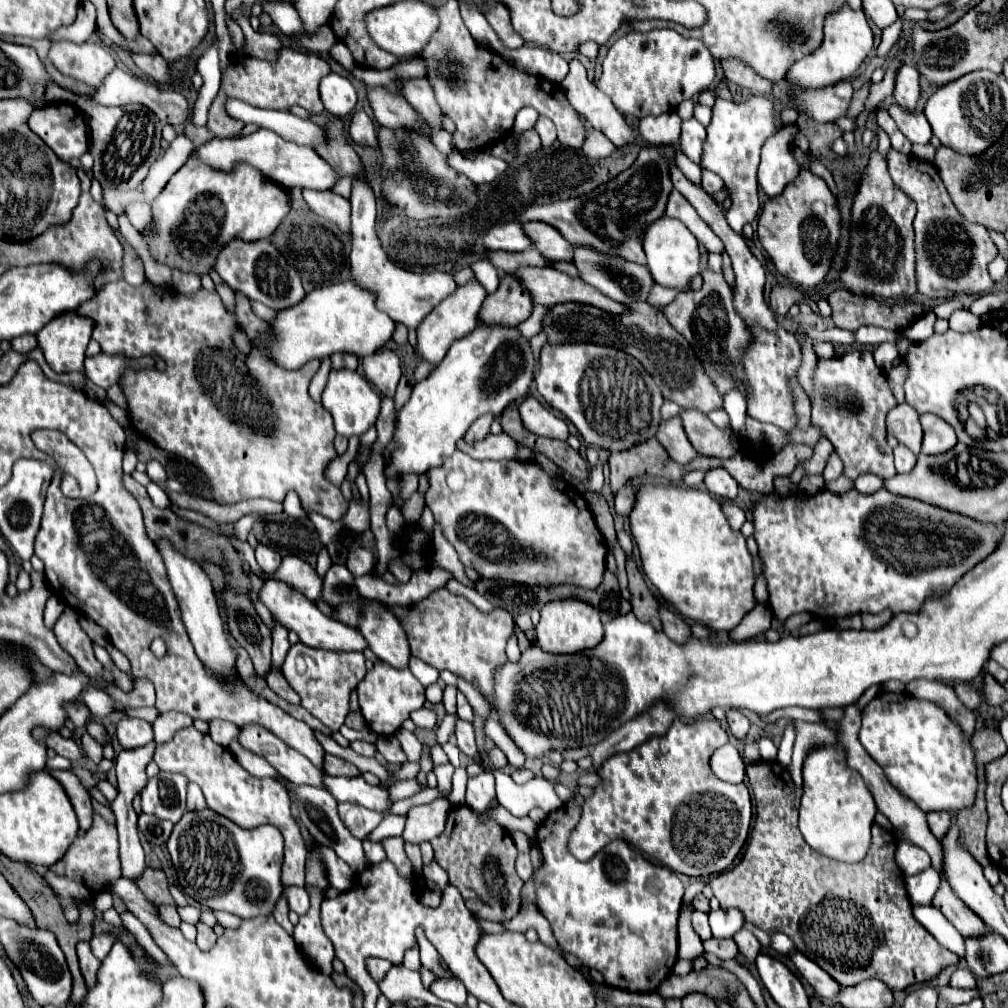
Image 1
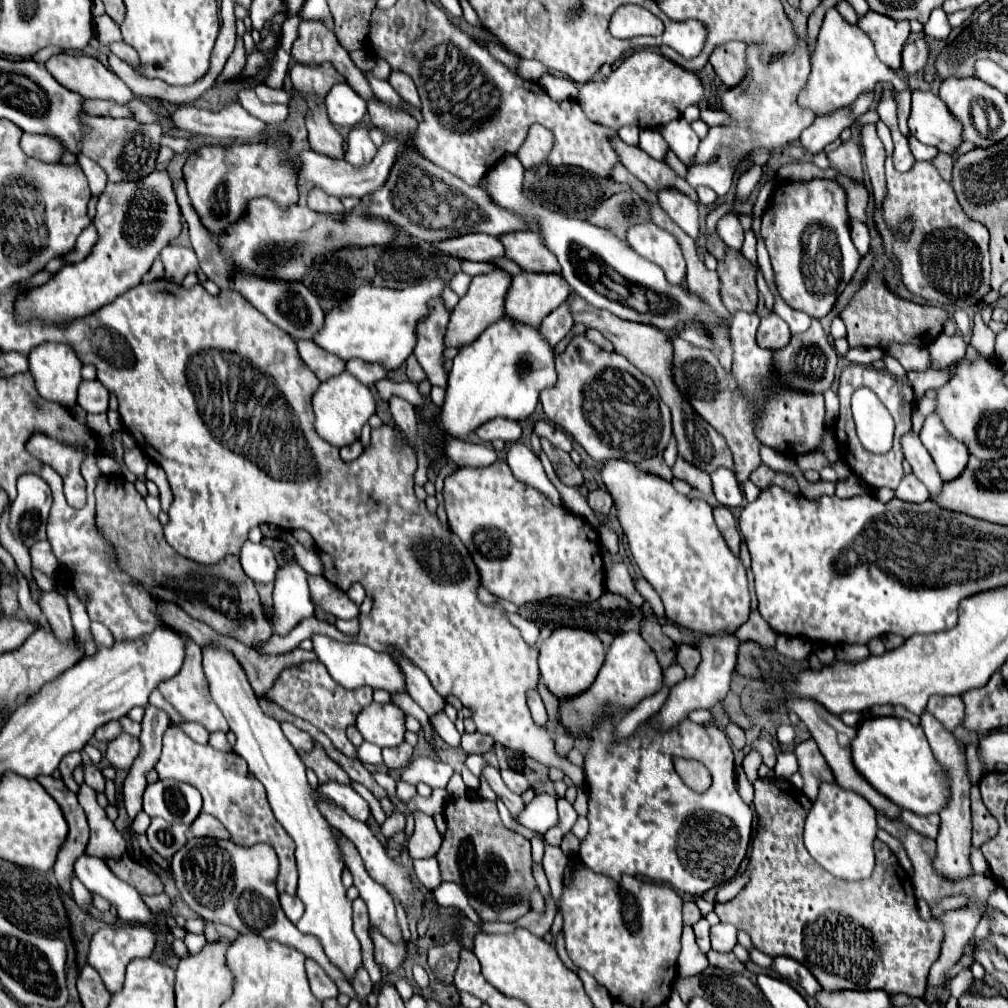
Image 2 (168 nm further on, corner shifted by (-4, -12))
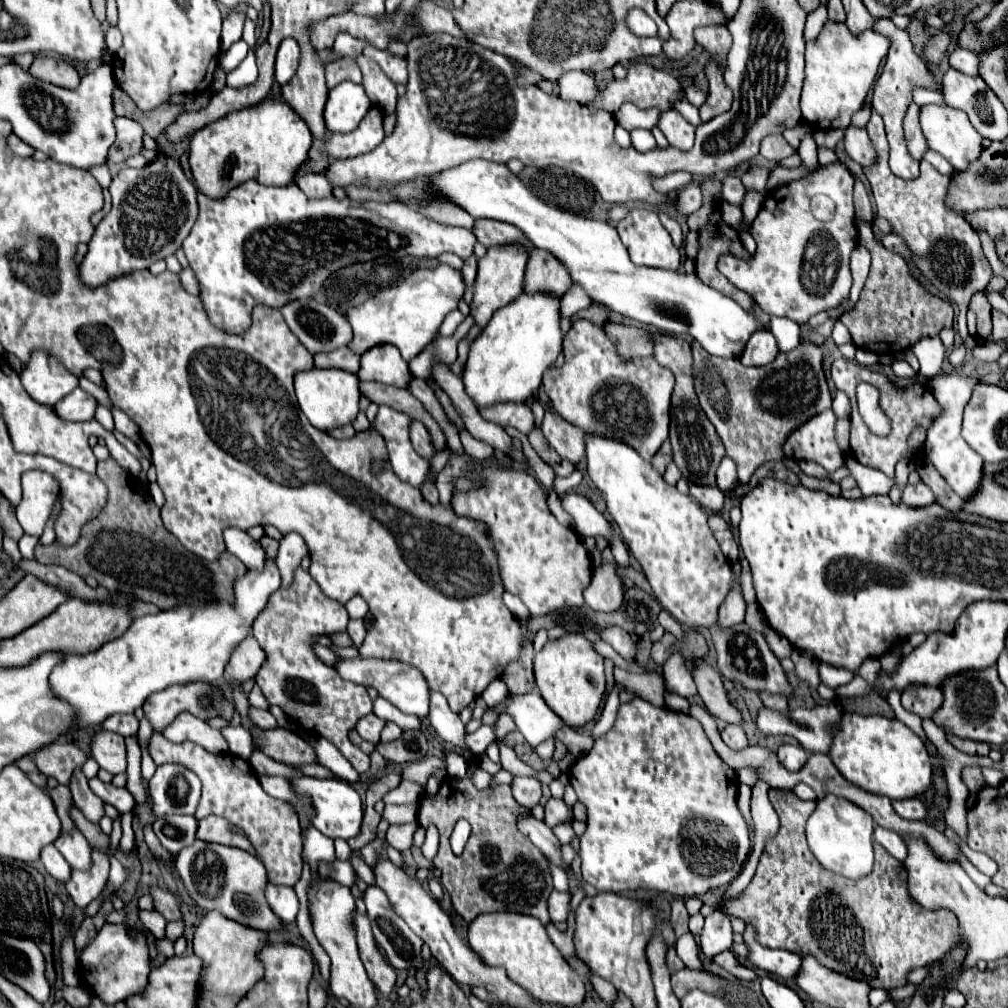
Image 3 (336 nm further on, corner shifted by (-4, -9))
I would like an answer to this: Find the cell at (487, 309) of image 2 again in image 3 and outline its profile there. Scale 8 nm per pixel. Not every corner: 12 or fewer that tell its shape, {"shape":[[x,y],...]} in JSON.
{"shape":[[490,247],[478,261],[470,315],[486,327],[522,295],[528,249]]}

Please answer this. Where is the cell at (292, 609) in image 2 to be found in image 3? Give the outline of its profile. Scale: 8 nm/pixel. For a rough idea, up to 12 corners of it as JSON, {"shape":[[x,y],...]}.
{"shape":[[298,533],[280,539],[276,563],[282,587],[292,583],[292,571],[308,549]]}

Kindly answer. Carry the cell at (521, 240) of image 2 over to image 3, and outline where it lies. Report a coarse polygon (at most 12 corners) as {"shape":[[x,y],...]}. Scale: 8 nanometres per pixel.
{"shape":[[476,221],[472,233],[484,247],[526,241],[514,225]]}

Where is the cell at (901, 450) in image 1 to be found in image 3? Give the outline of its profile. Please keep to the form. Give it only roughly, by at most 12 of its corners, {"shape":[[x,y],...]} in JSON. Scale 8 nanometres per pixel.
{"shape":[[906,485],[902,503],[926,507],[934,503],[928,485]]}

